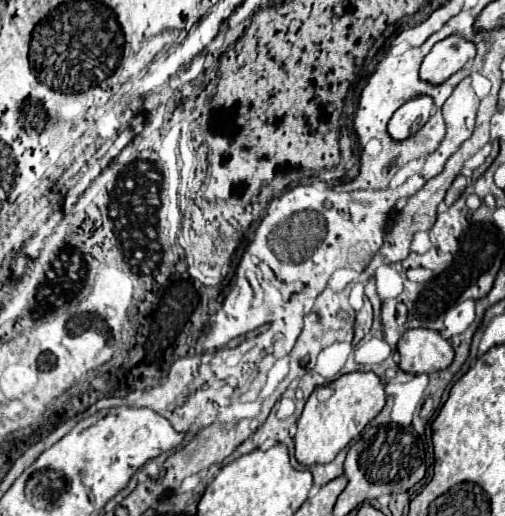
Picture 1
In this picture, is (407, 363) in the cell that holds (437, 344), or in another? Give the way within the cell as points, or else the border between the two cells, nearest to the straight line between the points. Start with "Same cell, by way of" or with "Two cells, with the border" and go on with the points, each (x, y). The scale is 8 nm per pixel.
Same cell, by way of (421, 336)

